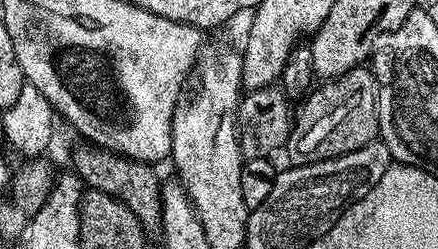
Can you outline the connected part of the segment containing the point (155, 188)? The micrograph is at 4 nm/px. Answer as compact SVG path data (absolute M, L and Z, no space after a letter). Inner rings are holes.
M83 145L72 155L71 170L79 175L81 180L91 190L101 191L110 196L111 199L121 199L138 217L138 221L145 228L159 224L160 220L160 189L162 179L155 175L153 168L147 163L140 163L136 159L127 159L124 155L118 155L115 151L108 151L103 145Z

